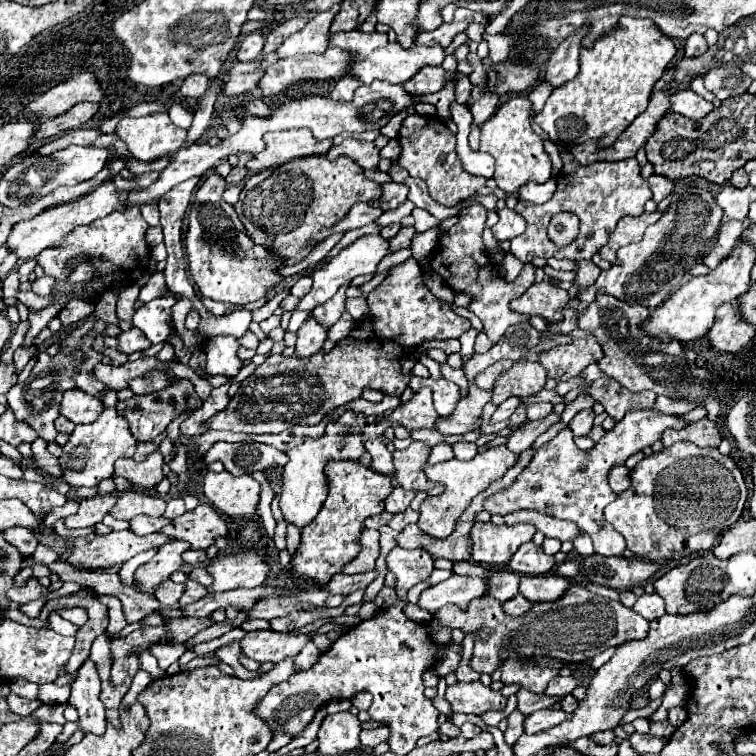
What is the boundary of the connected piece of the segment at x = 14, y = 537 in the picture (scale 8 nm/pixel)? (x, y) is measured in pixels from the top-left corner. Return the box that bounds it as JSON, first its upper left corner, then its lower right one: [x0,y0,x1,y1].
[4,526,38,556]

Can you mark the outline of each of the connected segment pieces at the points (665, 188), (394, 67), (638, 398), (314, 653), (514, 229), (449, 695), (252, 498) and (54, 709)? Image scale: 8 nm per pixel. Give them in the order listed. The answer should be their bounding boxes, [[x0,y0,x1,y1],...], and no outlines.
[[648,174,672,202],[328,30,444,84],[590,376,656,422],[294,642,320,670],[492,208,526,242],[446,680,506,714],[202,470,260,518],[34,704,66,724]]

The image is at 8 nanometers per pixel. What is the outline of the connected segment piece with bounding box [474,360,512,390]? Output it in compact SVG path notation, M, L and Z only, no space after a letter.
M502 360L502 362L496 362L496 364L488 366L484 372L480 372L480 374L476 376L474 384L476 384L478 388L482 388L482 390L492 390L492 384L494 384L496 376L498 376L504 368L508 368L508 366L512 366L510 360Z

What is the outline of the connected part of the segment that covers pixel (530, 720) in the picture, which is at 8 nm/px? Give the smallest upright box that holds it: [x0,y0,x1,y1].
[524,708,572,734]

